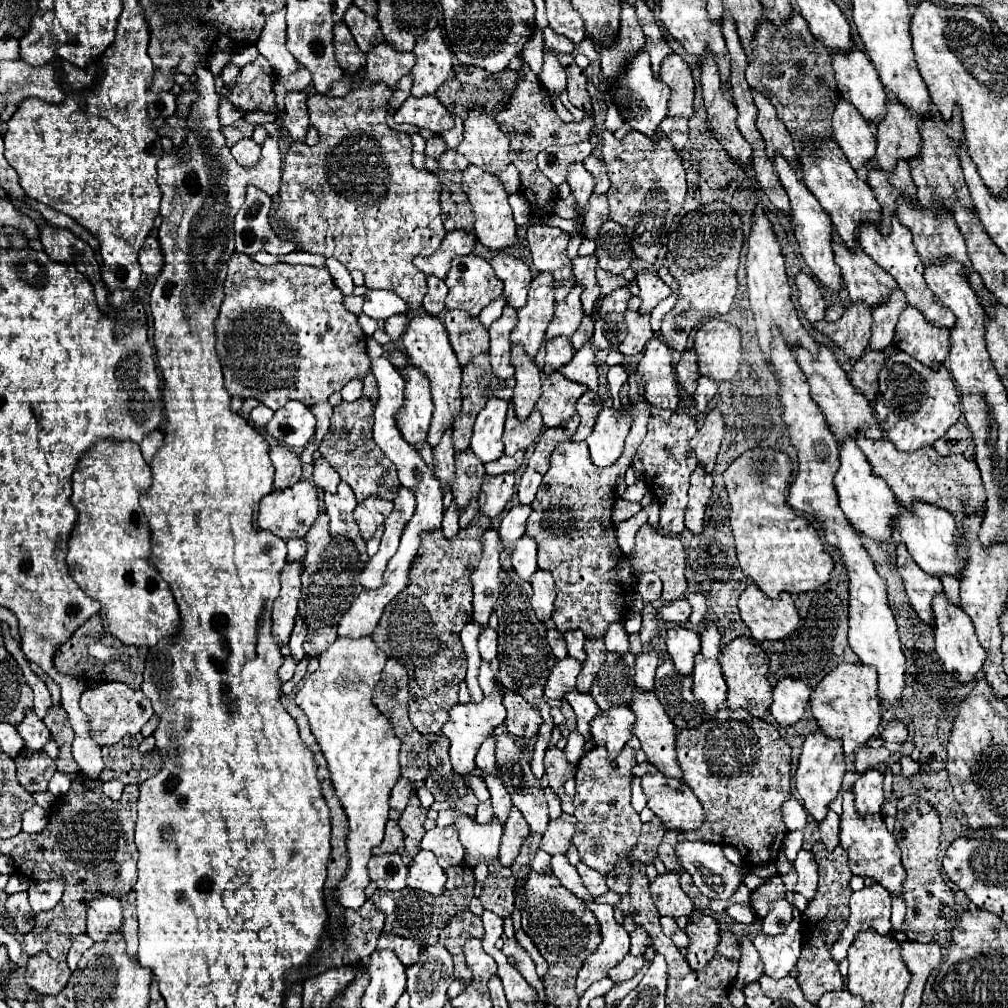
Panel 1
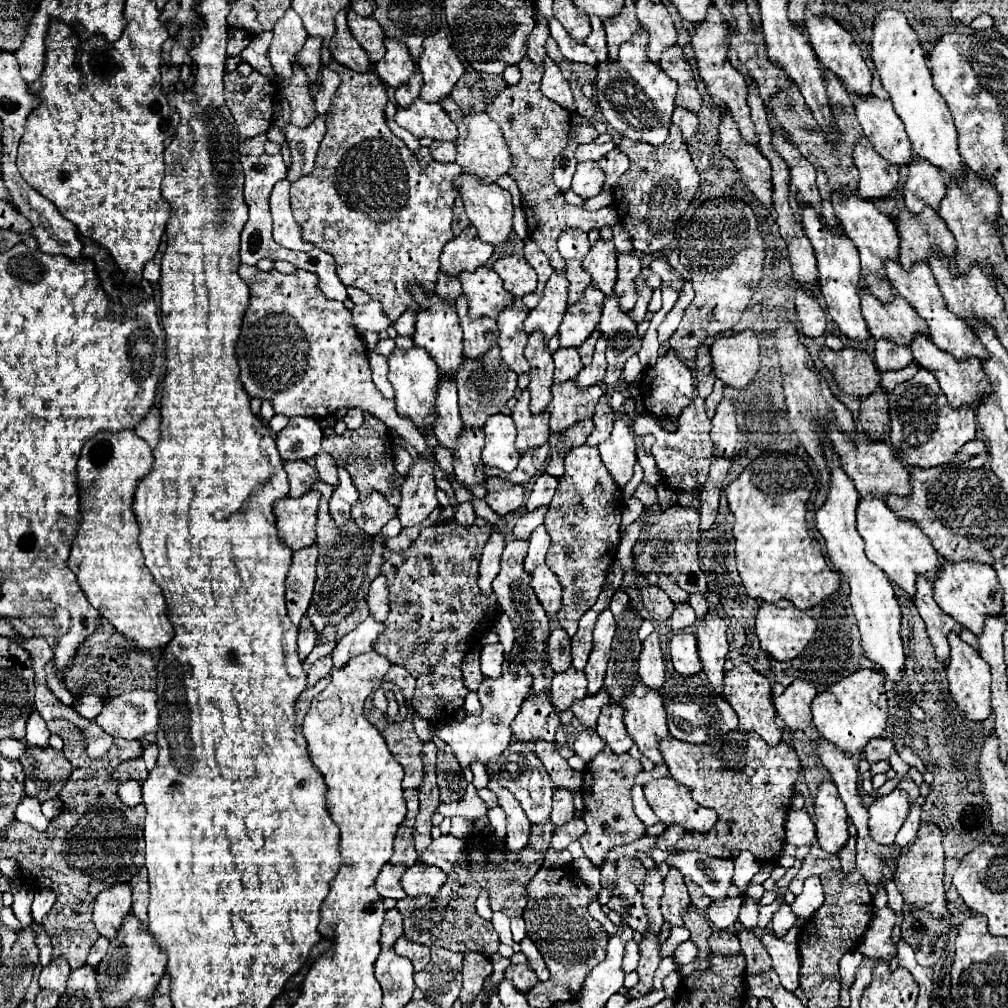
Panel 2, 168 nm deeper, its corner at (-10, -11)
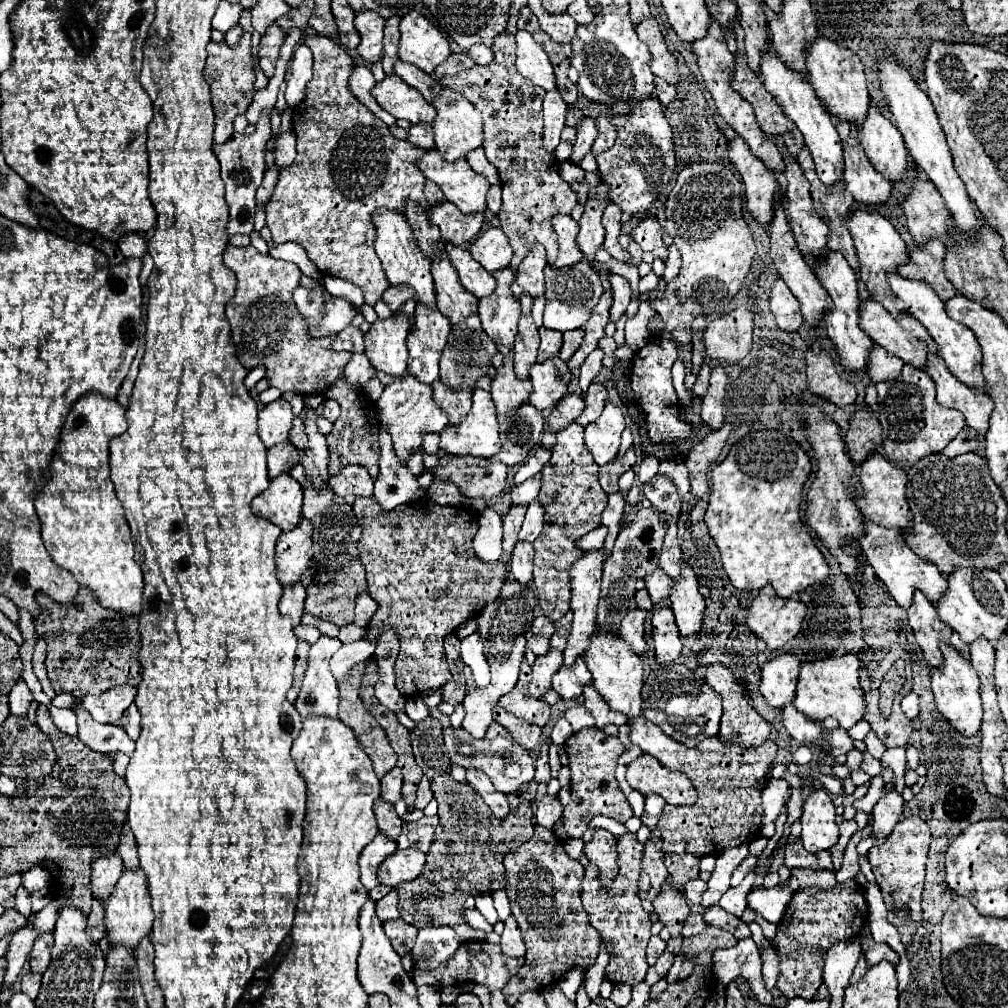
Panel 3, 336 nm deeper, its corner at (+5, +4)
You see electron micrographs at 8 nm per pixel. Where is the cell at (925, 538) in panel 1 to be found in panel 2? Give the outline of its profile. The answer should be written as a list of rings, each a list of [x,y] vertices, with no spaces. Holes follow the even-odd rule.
[[[944,562],[940,580],[936,580],[934,584],[934,600],[944,610],[944,614],[952,616],[962,628],[970,630],[974,636],[982,634],[984,620],[988,616],[1004,614],[1004,590],[998,582],[994,568],[976,562]]]

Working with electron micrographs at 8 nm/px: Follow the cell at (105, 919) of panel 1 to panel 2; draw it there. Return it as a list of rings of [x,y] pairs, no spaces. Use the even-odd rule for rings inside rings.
[[[126,882],[114,884],[98,894],[94,904],[94,924],[100,936],[106,936],[108,940],[116,936],[124,916],[130,912],[130,900],[132,890]]]

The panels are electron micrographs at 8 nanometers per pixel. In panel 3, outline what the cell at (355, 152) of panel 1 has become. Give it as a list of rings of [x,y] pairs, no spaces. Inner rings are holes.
[[[313,35],[305,39],[305,45],[313,53],[313,79],[307,85],[307,95],[293,109],[293,129],[297,135],[297,157],[289,169],[281,169],[273,197],[265,207],[267,227],[271,229],[275,243],[297,241],[301,243],[309,259],[317,265],[323,275],[335,275],[353,281],[365,297],[367,305],[375,305],[389,281],[381,269],[379,257],[373,249],[375,225],[373,213],[377,209],[389,209],[403,213],[407,199],[415,199],[415,205],[429,211],[429,203],[423,197],[425,175],[417,167],[417,161],[427,153],[427,149],[415,147],[409,141],[401,141],[391,135],[389,127],[377,119],[353,93],[349,91],[349,77],[355,67],[353,57],[333,39],[323,35]]]

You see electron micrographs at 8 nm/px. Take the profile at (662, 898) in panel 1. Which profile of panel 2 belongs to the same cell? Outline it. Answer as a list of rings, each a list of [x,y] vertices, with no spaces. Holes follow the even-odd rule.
[[[670,868],[670,872],[664,878],[664,896],[662,896],[664,920],[668,920],[672,926],[682,926],[684,908],[690,908],[688,888],[682,880],[680,870]]]

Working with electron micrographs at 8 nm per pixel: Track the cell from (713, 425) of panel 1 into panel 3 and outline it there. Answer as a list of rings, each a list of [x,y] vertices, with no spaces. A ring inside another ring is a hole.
[[[715,367],[709,379],[709,389],[703,397],[701,419],[711,429],[721,429],[724,421],[723,409],[726,393],[727,373],[724,367]]]

